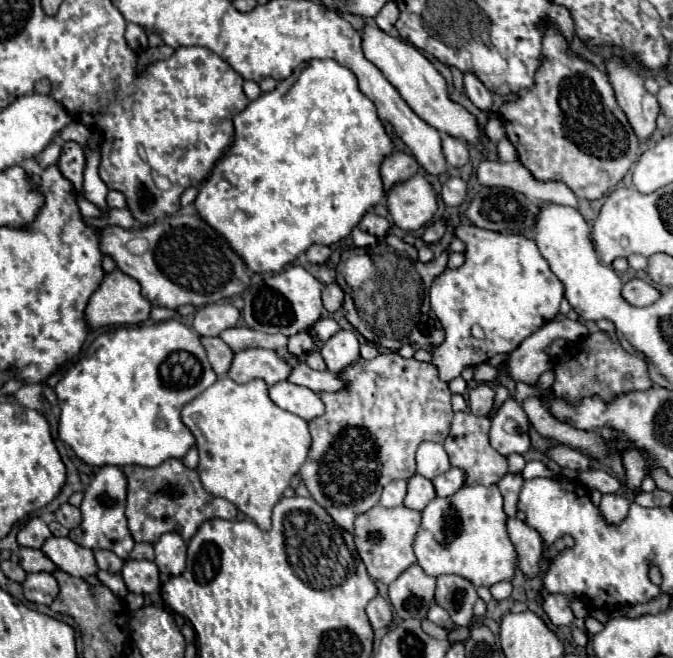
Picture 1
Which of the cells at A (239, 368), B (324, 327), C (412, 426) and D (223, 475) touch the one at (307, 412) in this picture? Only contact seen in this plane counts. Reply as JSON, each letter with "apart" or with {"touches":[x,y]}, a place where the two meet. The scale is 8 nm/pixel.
{"A":{"touches":[276,382]},"B":"apart","C":{"touches":[324,408]},"D":{"touches":[284,409]}}

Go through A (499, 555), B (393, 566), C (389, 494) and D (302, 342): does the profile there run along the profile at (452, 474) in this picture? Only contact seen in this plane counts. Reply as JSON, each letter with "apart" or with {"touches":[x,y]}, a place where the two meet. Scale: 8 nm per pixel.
{"A":{"touches":[450,495]},"B":"apart","C":"apart","D":"apart"}

